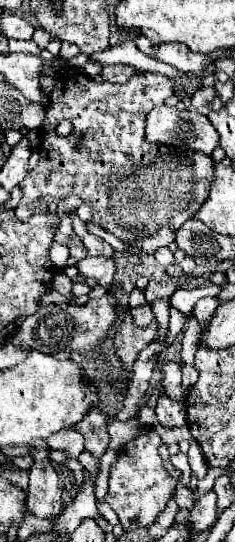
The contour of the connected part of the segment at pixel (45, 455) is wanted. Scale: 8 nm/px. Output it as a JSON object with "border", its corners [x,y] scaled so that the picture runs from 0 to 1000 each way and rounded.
{"border":[[[209,823],[132,827],[132,841],[149,856],[123,863],[123,945],[166,956],[243,952],[260,945],[260,915],[277,904],[277,889],[251,882],[243,863],[209,849]]]}

